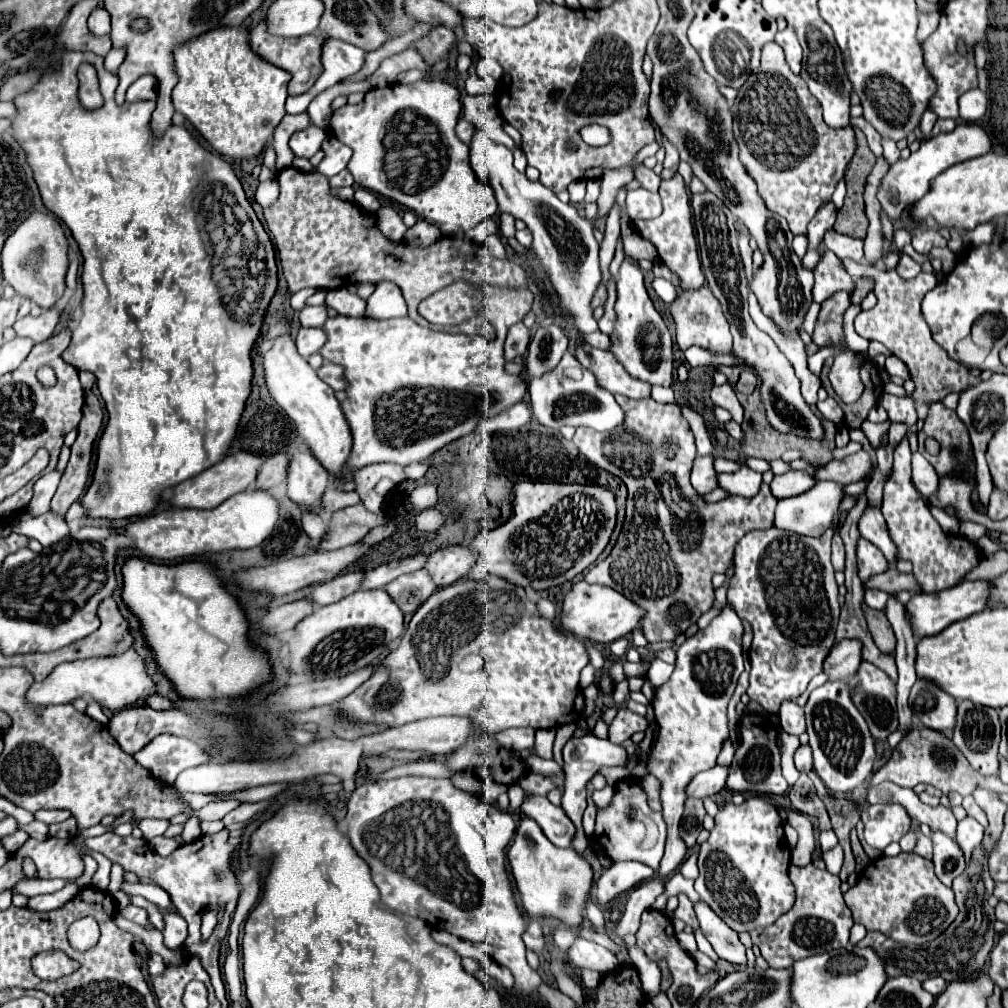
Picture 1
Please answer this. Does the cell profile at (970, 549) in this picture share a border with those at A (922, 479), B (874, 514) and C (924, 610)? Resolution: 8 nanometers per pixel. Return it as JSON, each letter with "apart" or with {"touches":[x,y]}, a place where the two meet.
{"A":{"touches":[912,479]},"B":{"touches":[888,533]},"C":{"touches":[942,589]}}

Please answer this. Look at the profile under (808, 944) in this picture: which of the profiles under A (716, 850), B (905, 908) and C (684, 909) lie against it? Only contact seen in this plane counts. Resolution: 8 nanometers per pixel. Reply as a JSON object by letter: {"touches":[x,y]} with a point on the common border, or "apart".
{"A":{"touches":[788,909]},"B":{"touches":[848,908]},"C":"apart"}

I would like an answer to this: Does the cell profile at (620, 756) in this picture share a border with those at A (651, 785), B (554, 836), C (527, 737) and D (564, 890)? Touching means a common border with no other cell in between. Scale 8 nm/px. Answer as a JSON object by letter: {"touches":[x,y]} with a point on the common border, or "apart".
{"A":"apart","B":{"touches":[571,821]},"C":"apart","D":{"touches":[576,851]}}

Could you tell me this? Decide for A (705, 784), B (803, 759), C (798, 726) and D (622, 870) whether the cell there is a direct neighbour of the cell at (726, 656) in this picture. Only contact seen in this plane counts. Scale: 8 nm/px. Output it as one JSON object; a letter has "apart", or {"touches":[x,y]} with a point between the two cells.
{"A":{"touches":[696,775]},"B":"apart","C":"apart","D":{"touches":[640,883]}}

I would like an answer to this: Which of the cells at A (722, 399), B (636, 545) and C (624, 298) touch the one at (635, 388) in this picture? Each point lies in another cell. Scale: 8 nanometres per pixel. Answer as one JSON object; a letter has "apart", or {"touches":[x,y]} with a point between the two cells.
{"A":"apart","B":{"touches":[623,395]},"C":{"touches":[627,370]}}

